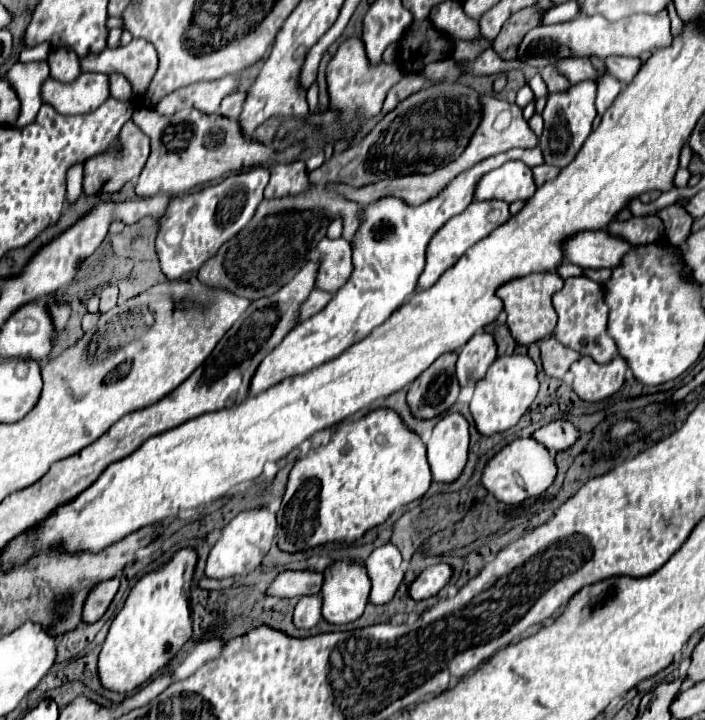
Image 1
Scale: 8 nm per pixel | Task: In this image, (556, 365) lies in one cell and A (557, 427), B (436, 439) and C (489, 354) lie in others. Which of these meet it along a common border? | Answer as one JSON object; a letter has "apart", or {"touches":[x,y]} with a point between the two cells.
{"A":"apart","B":"apart","C":"apart"}

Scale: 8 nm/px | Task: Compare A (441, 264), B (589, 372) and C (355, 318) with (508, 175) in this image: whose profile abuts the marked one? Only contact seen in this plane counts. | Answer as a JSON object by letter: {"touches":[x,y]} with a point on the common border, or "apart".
{"A":{"touches":[492,198]},"B":"apart","C":{"touches":[497,168]}}

